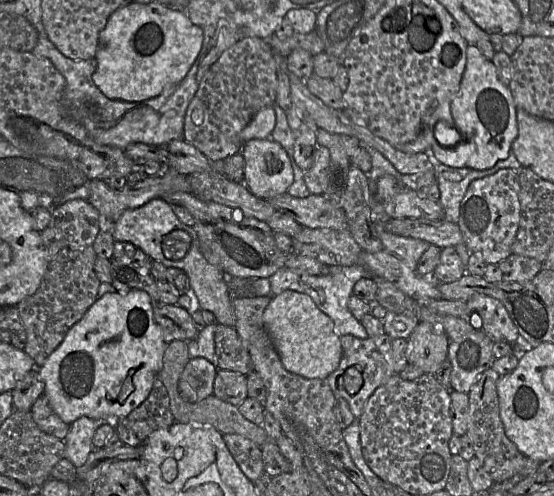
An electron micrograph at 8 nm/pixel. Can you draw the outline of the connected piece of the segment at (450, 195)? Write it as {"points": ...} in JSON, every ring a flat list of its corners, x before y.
{"points":[[512,151,505,160,499,160,494,167,486,170,450,167,434,161,434,171,440,190,439,203,444,210,444,220,458,223,461,202,473,180,494,174,502,168,511,168,518,172,520,167,522,166]]}

